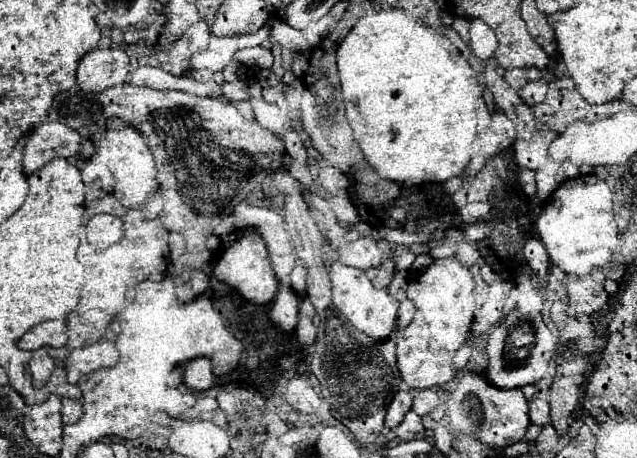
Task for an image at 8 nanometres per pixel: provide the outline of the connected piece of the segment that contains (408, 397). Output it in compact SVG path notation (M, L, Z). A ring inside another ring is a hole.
M399 391L387 411L387 417L385 417L385 425L389 429L395 429L403 417L407 415L407 411L411 409L411 403L413 403L413 391Z

